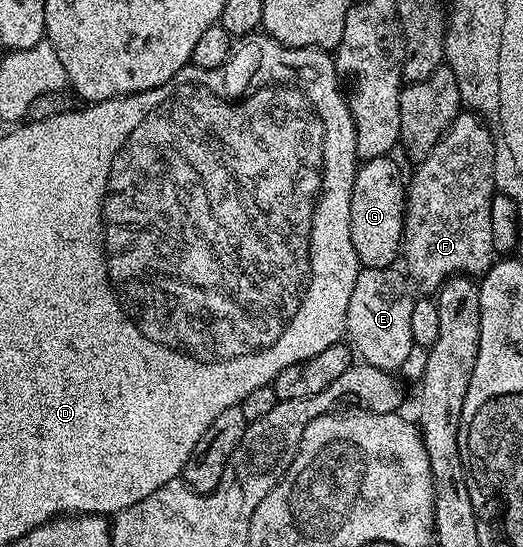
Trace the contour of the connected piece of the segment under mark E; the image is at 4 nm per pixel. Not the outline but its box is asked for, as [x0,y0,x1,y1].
[345,267,415,373]

